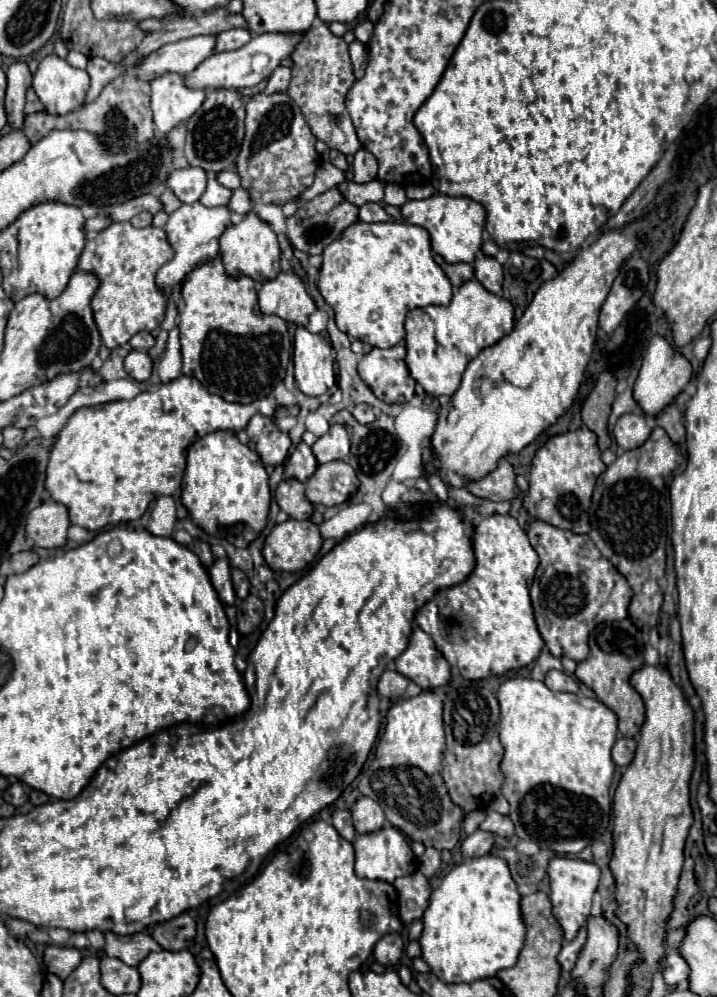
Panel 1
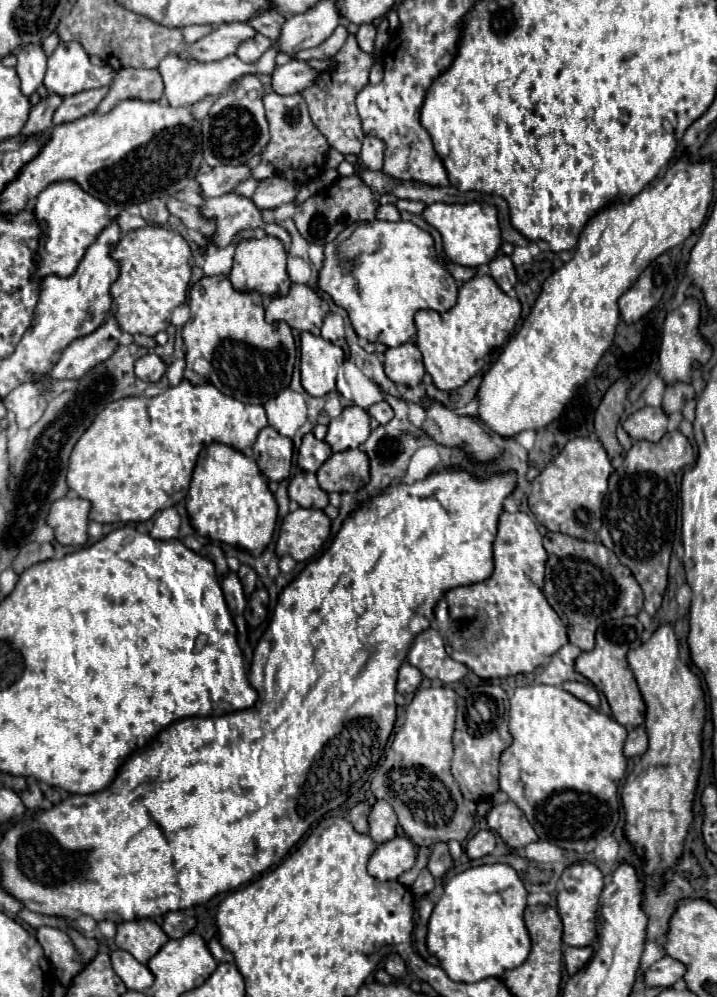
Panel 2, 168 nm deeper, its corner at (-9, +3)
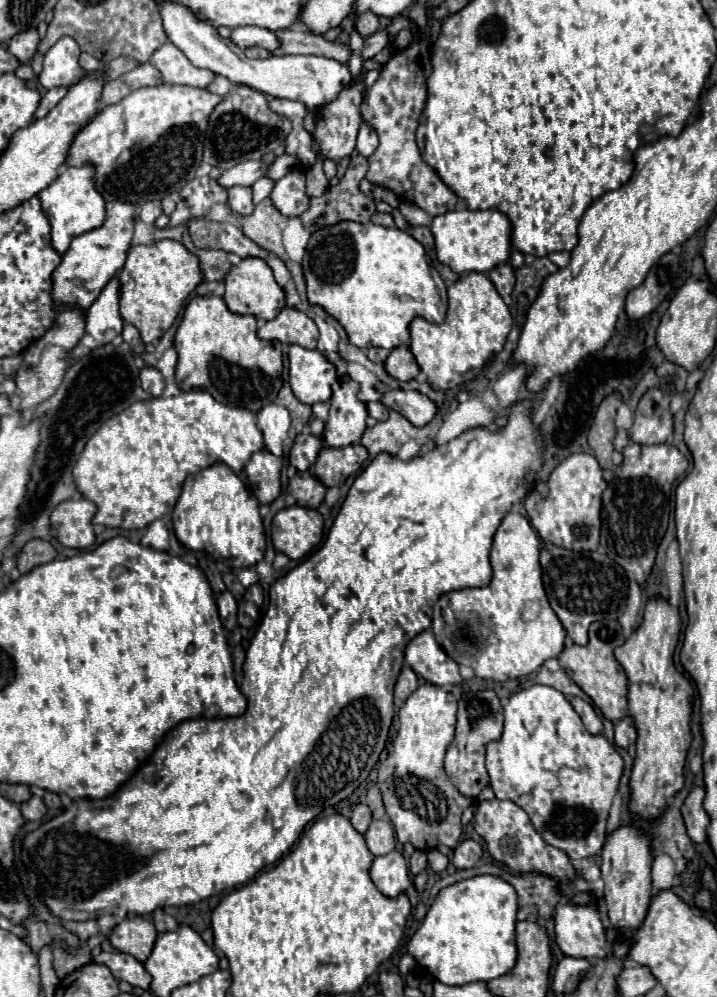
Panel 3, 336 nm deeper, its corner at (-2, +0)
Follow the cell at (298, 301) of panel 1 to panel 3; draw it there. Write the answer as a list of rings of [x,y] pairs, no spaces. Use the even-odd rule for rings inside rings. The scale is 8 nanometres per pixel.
[[[284,307],[278,317],[270,321],[260,321],[258,325],[260,339],[274,339],[280,343],[296,343],[306,349],[316,349],[318,327],[304,313],[294,307]]]

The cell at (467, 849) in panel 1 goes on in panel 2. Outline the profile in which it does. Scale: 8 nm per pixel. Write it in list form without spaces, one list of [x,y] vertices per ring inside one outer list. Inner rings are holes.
[[[481,830],[481,832],[477,832],[477,834],[467,842],[465,852],[467,852],[467,856],[469,856],[471,860],[475,860],[475,858],[483,858],[483,856],[491,854],[493,848],[495,848],[495,836],[493,836],[493,832],[491,832],[491,830]]]

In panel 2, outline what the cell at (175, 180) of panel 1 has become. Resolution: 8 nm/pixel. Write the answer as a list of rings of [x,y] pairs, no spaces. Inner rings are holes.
[[[219,166],[207,174],[199,174],[197,182],[201,184],[203,196],[209,198],[209,196],[223,196],[249,178],[251,178],[249,166]]]

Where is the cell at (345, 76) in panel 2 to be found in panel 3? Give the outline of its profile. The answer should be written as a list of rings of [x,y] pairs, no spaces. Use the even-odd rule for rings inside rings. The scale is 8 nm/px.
[[[356,79],[354,83],[344,87],[344,91],[340,91],[340,95],[332,103],[326,103],[324,107],[320,107],[316,111],[314,139],[318,141],[320,153],[326,159],[332,159],[332,161],[338,163],[342,157],[352,155],[352,151],[356,147],[356,135],[358,135],[358,129],[360,129],[360,123],[362,123],[358,109],[360,109],[360,103],[362,103],[364,89],[366,89],[366,83],[362,79]]]

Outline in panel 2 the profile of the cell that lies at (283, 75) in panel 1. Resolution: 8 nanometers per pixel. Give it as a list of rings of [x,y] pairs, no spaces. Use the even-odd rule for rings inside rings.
[[[291,58],[289,62],[275,66],[275,70],[271,74],[271,88],[277,94],[291,96],[291,94],[299,94],[305,88],[313,86],[319,76],[321,76],[321,72],[311,68],[305,60]]]

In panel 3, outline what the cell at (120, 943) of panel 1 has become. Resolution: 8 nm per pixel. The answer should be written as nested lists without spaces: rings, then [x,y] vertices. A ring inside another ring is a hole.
[[[126,917],[120,925],[114,927],[110,935],[110,943],[122,951],[144,963],[154,947],[158,933],[152,925],[152,921],[144,917]]]

